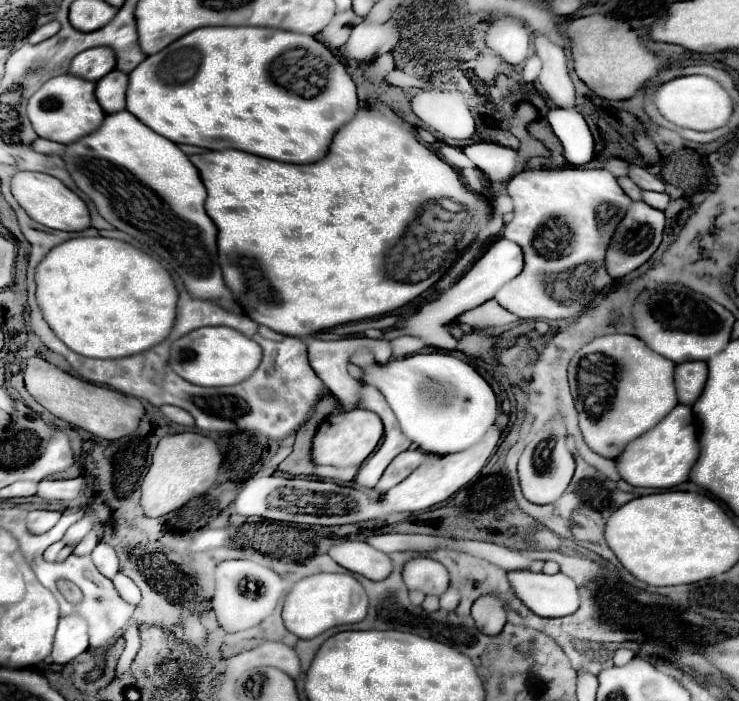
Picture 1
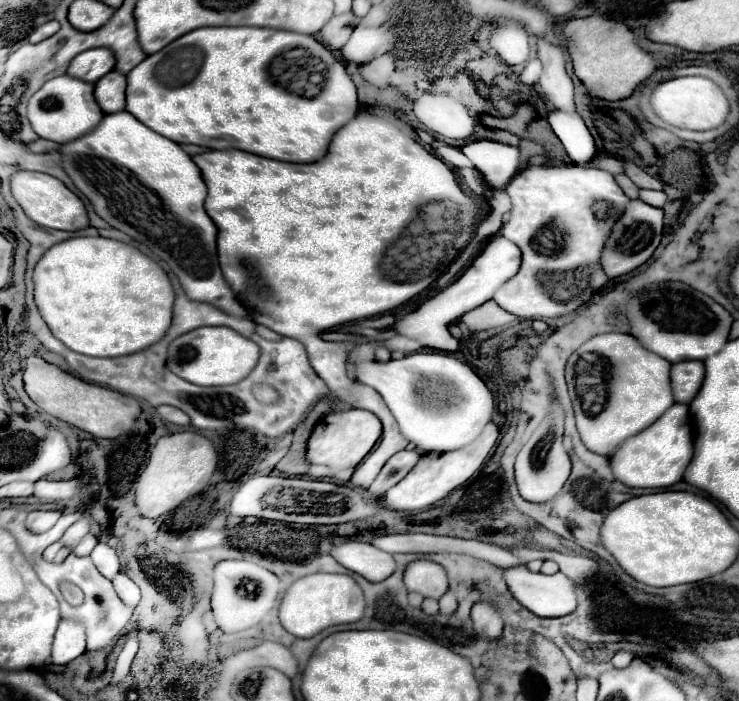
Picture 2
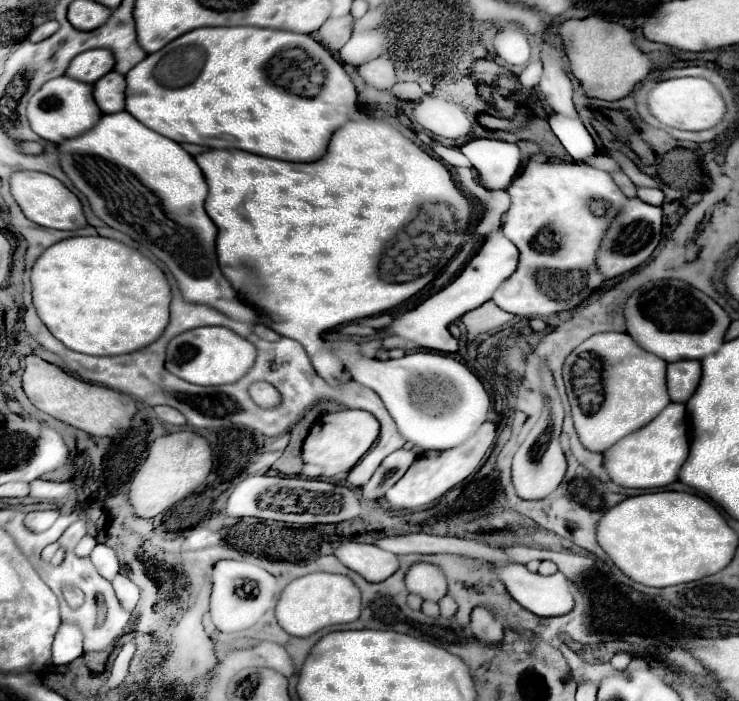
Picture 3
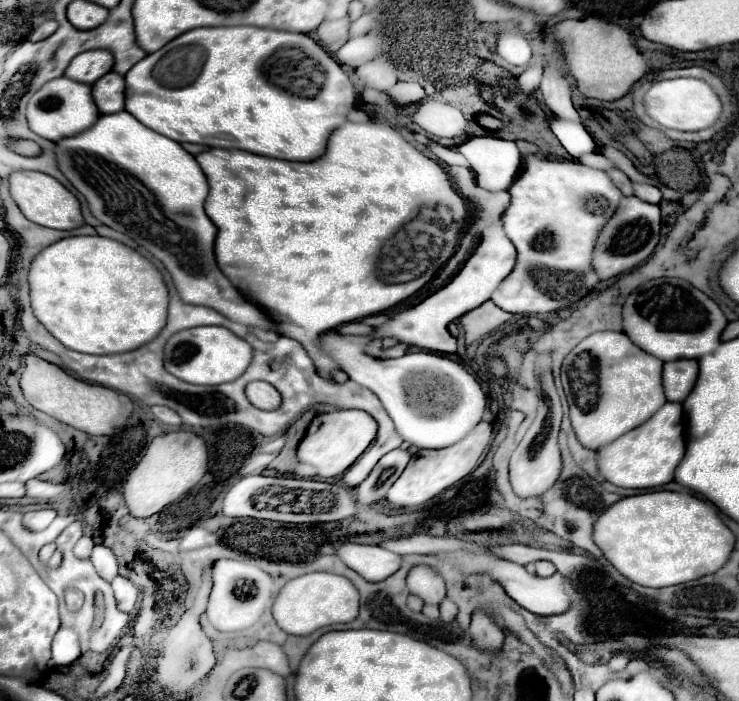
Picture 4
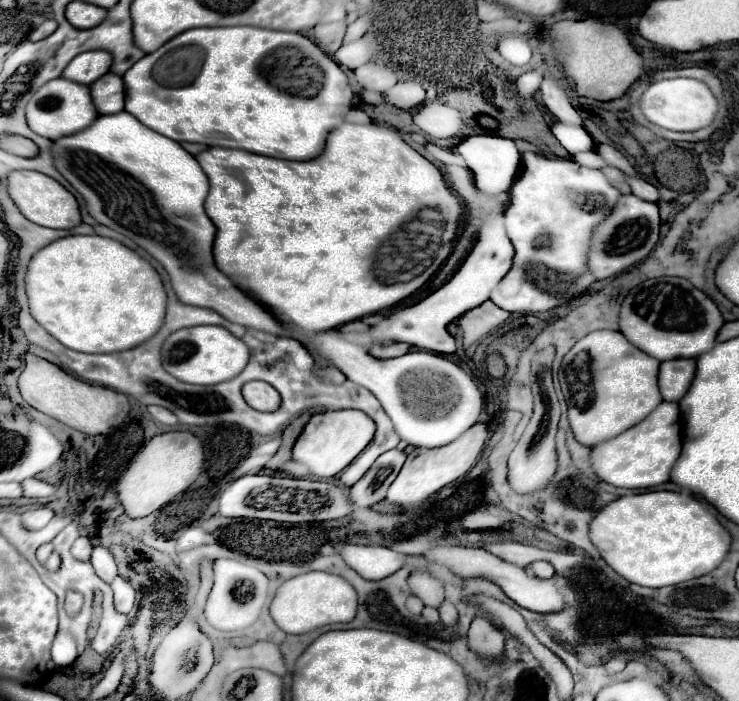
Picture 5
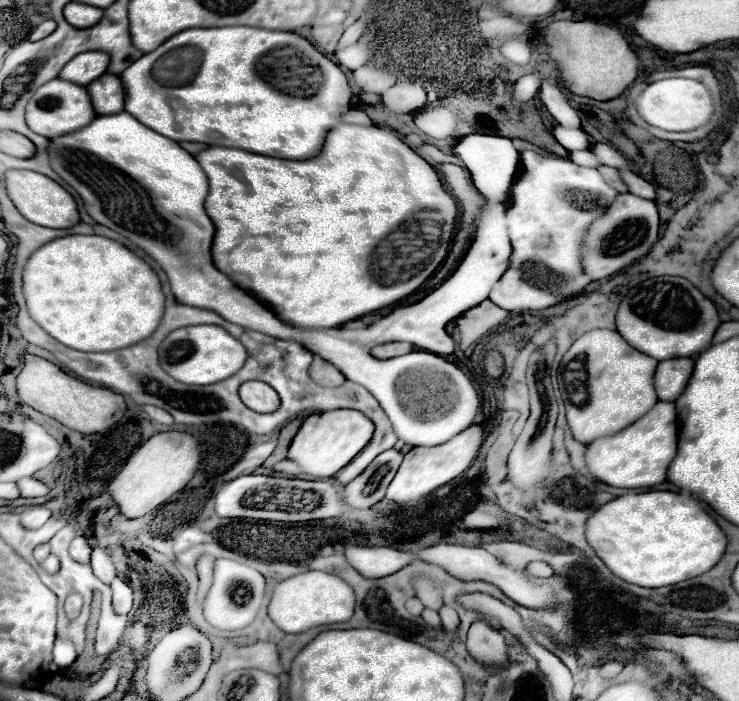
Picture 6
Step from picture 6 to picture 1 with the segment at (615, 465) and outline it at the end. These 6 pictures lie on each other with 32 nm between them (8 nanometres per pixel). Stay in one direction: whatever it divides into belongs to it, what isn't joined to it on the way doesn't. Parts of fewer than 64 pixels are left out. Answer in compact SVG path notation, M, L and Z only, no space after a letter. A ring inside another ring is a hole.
M676 404L652 430L644 432L632 440L620 456L614 460L616 470L624 482L636 488L672 488L688 480L688 472L696 462L696 422L692 408L686 404Z

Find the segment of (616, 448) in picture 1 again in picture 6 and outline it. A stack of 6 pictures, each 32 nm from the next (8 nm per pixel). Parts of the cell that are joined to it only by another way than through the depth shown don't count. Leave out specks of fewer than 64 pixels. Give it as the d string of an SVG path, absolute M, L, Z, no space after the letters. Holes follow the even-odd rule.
M590 330L582 334L570 350L564 354L560 366L570 360L584 356L588 372L588 396L584 404L566 404L566 420L572 436L588 444L600 436L614 434L628 424L636 422L652 404L656 404L656 392L652 392L652 372L656 370L656 360L632 348L616 330Z

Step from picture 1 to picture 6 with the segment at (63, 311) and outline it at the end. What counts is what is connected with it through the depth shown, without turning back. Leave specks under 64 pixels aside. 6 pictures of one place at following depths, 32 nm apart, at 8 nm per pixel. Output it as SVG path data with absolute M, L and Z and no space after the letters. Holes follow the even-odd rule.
M62 236L28 258L22 270L28 312L52 338L82 352L126 348L152 334L164 314L156 272L132 250L104 236Z

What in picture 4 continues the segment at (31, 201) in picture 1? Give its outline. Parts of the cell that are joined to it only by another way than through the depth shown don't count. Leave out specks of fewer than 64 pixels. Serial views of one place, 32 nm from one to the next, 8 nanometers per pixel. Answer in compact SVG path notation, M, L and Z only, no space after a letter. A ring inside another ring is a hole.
M12 172L8 182L10 182L10 196L14 198L14 202L30 222L56 230L74 230L84 224L80 202L70 190L66 190L52 176L42 172Z

